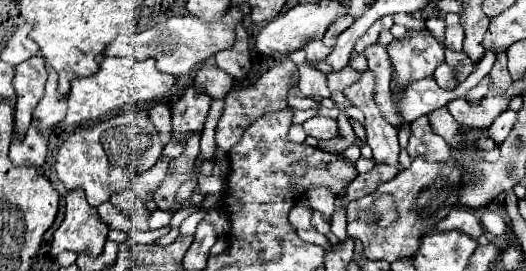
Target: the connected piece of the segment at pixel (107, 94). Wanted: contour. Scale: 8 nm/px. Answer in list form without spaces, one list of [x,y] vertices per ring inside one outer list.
[[[105,56],[97,74],[87,76],[87,78],[75,76],[71,80],[71,92],[67,96],[67,116],[61,122],[61,126],[71,126],[71,124],[87,122],[87,120],[97,120],[97,118],[105,116],[107,112],[117,110],[117,108],[121,108],[129,102],[147,102],[147,100],[159,98],[173,88],[175,80],[177,78],[171,76],[171,74],[161,74],[155,68],[153,58],[149,58],[145,62],[139,62],[133,56],[125,56],[125,58]]]

